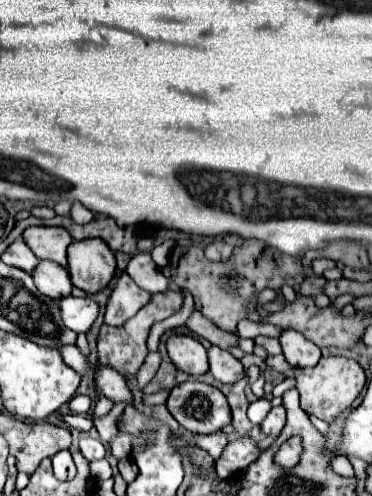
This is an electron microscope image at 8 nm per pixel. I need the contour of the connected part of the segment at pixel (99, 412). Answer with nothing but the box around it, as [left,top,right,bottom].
[91,396,113,420]

